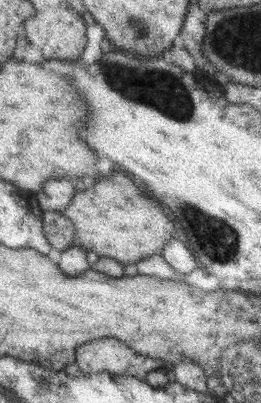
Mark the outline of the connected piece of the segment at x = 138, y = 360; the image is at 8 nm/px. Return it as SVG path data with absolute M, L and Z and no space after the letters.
M111 337L91 340L86 344L81 344L76 348L74 354L75 364L80 369L82 375L106 372L117 375L135 376L138 380L144 381L146 373L167 367L163 361L134 353L121 340Z

